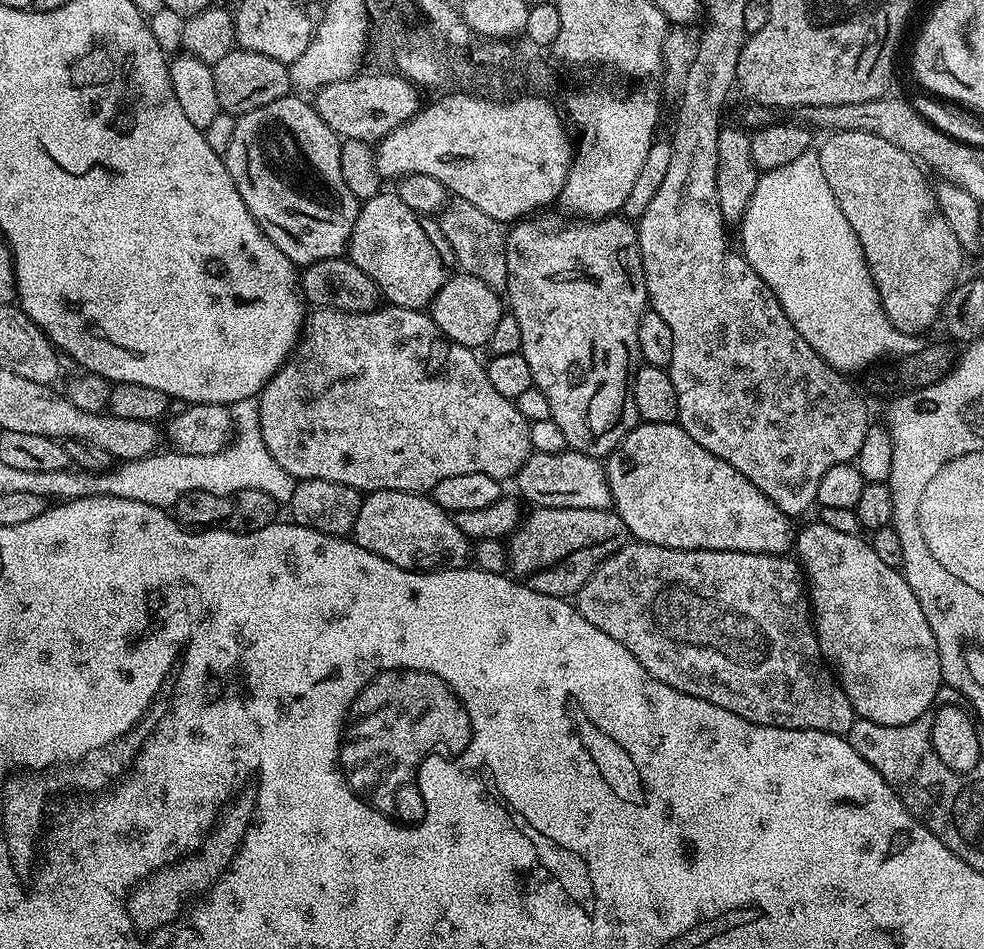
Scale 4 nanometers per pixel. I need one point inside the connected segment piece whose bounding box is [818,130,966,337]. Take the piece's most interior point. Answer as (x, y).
(911, 253)

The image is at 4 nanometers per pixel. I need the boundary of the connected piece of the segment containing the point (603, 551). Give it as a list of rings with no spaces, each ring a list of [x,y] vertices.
[[[533,507],[531,511],[525,520],[523,517],[519,521],[510,537],[507,567],[515,579],[538,594],[575,597],[596,567],[630,540],[626,522],[622,522],[620,515],[612,508],[578,510]]]

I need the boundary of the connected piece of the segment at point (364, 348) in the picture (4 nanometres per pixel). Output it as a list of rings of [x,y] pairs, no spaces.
[[[377,306],[370,312],[343,312],[342,310],[334,310],[333,308],[317,308],[307,313],[304,327],[300,333],[300,339],[296,342],[296,347],[292,349],[292,355],[284,361],[283,368],[280,368],[268,380],[266,387],[260,391],[260,433],[262,434],[262,442],[266,442],[266,450],[270,450],[270,454],[274,458],[274,462],[278,462],[278,466],[282,466],[282,470],[286,470],[297,481],[301,480],[325,480],[326,482],[342,482],[346,486],[358,489],[361,494],[369,492],[381,492],[382,490],[394,490],[395,492],[419,492],[421,494],[431,493],[434,486],[438,486],[438,482],[442,482],[445,478],[454,478],[454,474],[486,474],[490,478],[501,482],[511,481],[519,472],[520,467],[528,461],[534,449],[530,442],[530,430],[528,429],[530,421],[517,410],[515,403],[506,398],[502,398],[502,394],[498,394],[498,390],[494,390],[494,385],[488,377],[487,367],[482,363],[473,349],[462,346],[458,342],[449,340],[447,336],[442,334],[442,330],[438,330],[438,326],[432,321],[431,315],[427,311],[417,310],[414,308],[394,308],[391,306]]]

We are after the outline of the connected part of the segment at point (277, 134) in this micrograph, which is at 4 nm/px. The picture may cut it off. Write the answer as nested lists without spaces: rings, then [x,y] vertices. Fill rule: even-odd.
[[[289,94],[278,98],[278,102],[270,102],[270,106],[236,117],[234,138],[230,138],[230,146],[222,154],[230,178],[234,178],[234,186],[238,186],[238,194],[242,194],[242,202],[246,202],[246,210],[250,210],[270,242],[297,266],[344,256],[361,206],[342,178],[342,165],[338,163],[341,137],[330,130],[315,107],[303,99],[307,100],[303,95]]]

